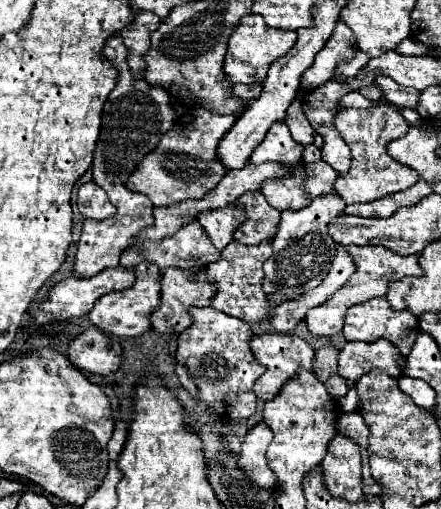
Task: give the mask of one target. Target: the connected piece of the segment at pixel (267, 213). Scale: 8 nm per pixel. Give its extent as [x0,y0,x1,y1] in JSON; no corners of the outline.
[234,191,280,245]

